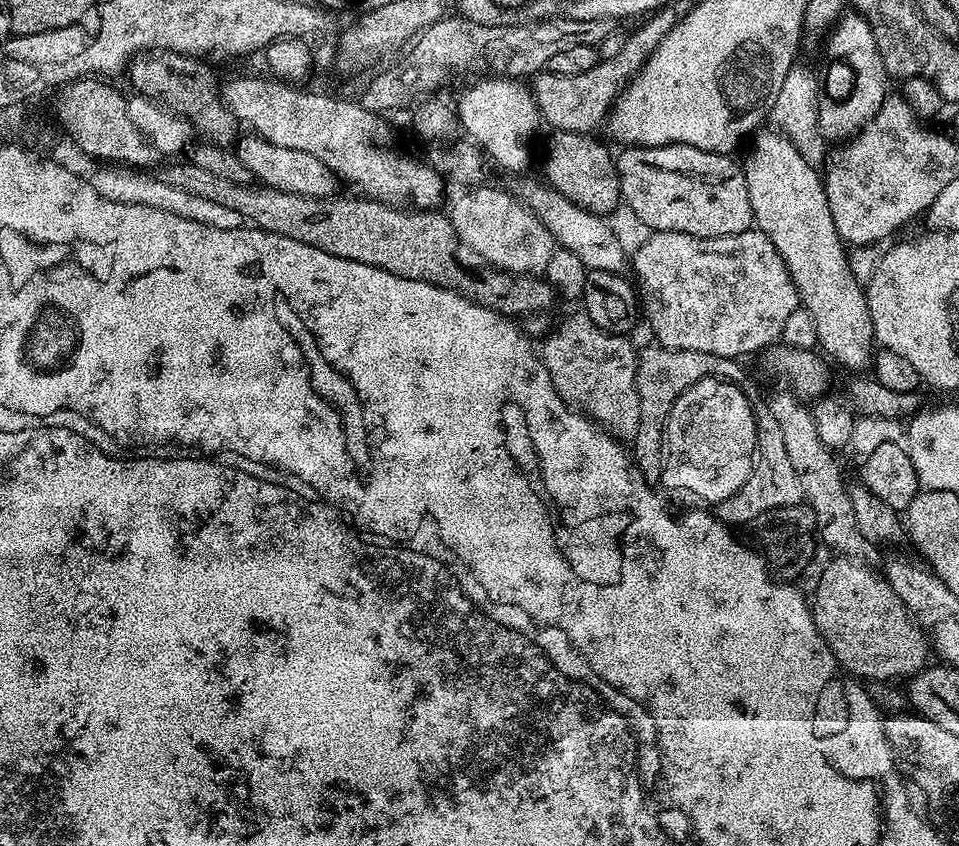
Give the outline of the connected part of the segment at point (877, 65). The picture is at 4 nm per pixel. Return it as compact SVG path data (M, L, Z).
M845 11L844 15L835 21L824 42L824 60L828 65L824 68L824 76L822 72L819 77L818 122L825 141L843 142L855 136L865 124L876 117L889 91L890 77L884 71L874 34L866 18L859 12Z

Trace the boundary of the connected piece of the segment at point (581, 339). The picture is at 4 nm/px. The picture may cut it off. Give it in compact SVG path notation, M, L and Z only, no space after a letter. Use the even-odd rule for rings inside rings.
M576 310L573 316L568 316L548 337L544 345L539 345L538 355L544 361L546 370L554 382L554 390L565 402L584 413L589 420L600 425L606 432L611 432L621 442L632 442L636 439L636 431L640 425L640 403L638 402L638 386L636 385L636 361L638 348L628 341L627 335L609 332Z

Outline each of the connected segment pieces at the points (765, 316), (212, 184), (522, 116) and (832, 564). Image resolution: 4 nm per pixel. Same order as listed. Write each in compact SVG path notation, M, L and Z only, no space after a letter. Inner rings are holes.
M749 230L742 234L730 234L729 236L691 236L690 234L678 234L677 232L652 232L641 242L640 249L631 253L630 268L631 271L636 271L634 280L642 293L643 315L644 312L648 315L648 324L652 327L653 334L660 339L657 341L659 347L662 348L702 350L702 354L745 358L744 356L750 355L751 352L760 352L763 348L765 350L771 349L780 340L786 317L794 314L794 310L801 307L800 295L796 293L794 282L778 254L778 250L774 250L774 242L770 242L770 238L766 238L766 234L762 234L758 230Z
M191 162L166 169L162 172L162 179L170 186L178 186L178 190L186 190L210 202L230 206L230 210L238 210L249 225L264 232L294 238L298 242L306 242L306 246L326 250L326 254L369 264L402 278L449 288L475 304L509 318L521 318L526 312L540 312L558 300L556 289L547 279L503 272L465 251L451 219L445 213L443 216L440 210L409 210L404 206L383 204L381 200L355 200L352 196L341 194L303 196L265 188L259 182L239 185L210 174L208 169Z
M489 75L487 78L477 79L477 84L472 84L460 97L454 101L454 109L459 120L459 127L469 137L477 138L481 149L486 153L487 159L492 160L502 168L506 168L511 174L524 174L529 170L528 163L532 160L532 139L536 136L536 127L541 127L540 112L536 109L536 103L532 97L531 87L519 79L507 79L502 76Z
M832 558L816 584L816 597L811 597L810 607L822 638L830 646L837 665L843 671L844 668L848 671L845 673L864 682L899 682L898 680L914 677L929 667L930 641L924 629L916 625L912 614L906 610L906 606L902 606L898 594L894 594L894 590L883 575L869 565L862 564L858 560Z

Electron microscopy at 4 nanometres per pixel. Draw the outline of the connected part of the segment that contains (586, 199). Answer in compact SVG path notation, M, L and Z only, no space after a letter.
M553 131L551 135L548 140L548 157L544 160L543 179L554 190L570 198L570 202L596 216L604 216L616 207L621 207L620 175L613 153L608 153L607 146L599 144L595 135L582 132Z

